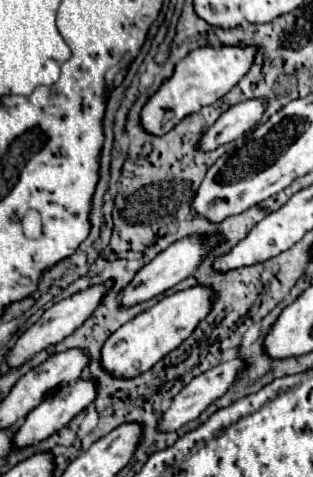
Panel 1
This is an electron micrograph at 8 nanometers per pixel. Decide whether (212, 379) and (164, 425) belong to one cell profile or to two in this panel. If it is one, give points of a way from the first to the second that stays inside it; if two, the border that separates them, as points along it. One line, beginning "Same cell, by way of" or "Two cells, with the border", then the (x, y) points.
Same cell, by way of (197, 406), (165, 425)

